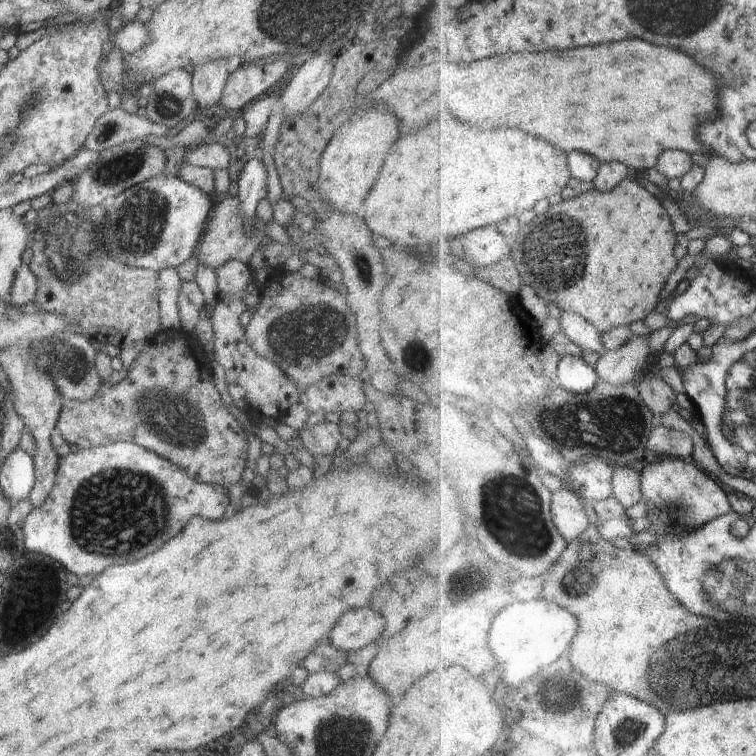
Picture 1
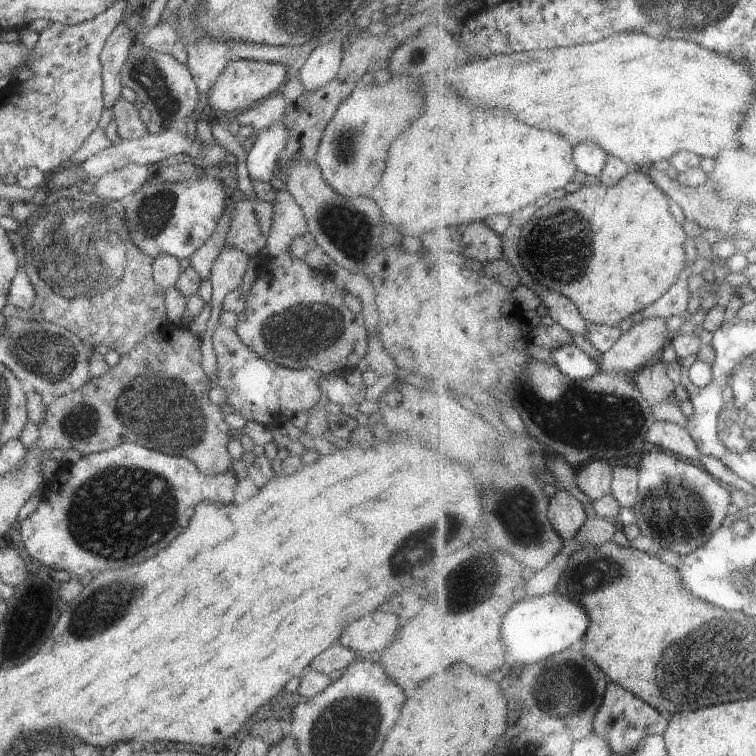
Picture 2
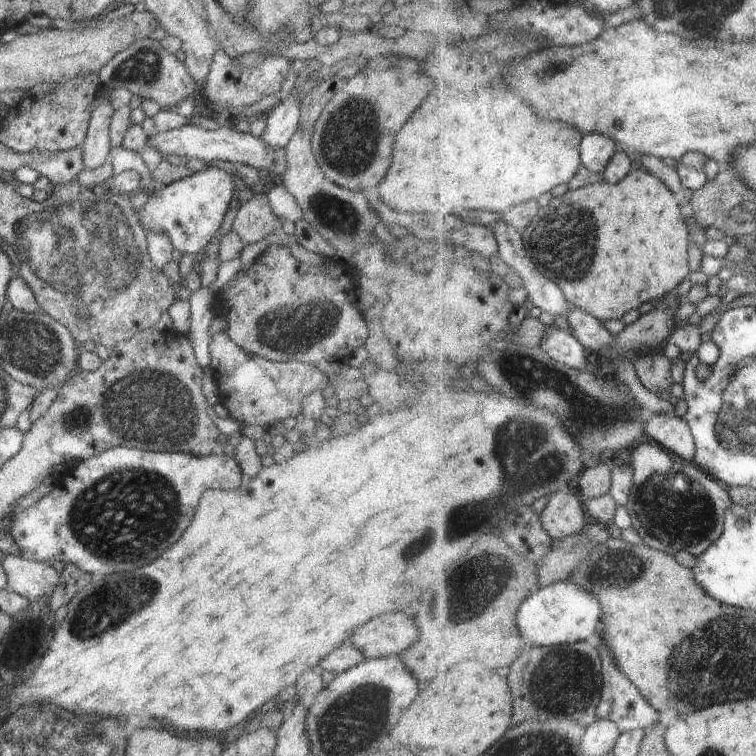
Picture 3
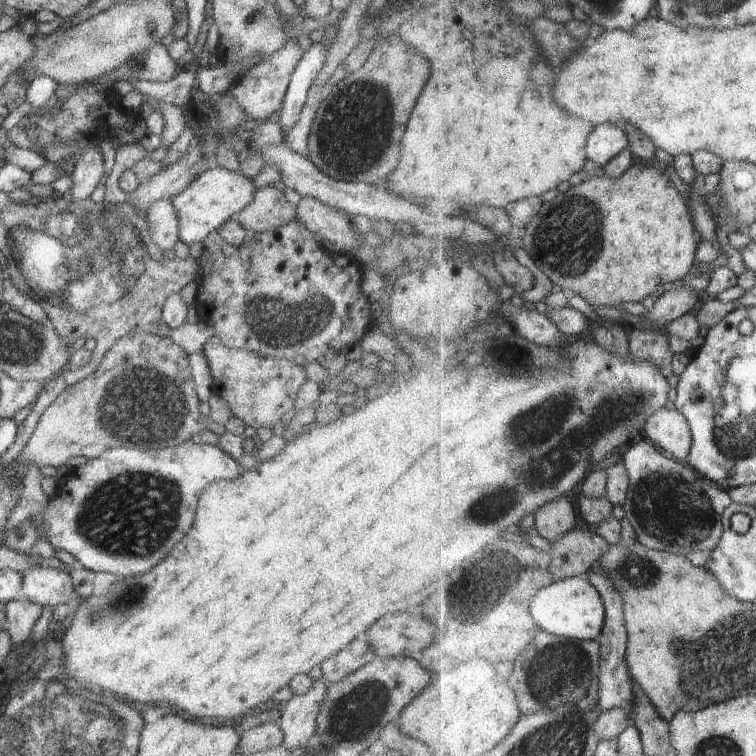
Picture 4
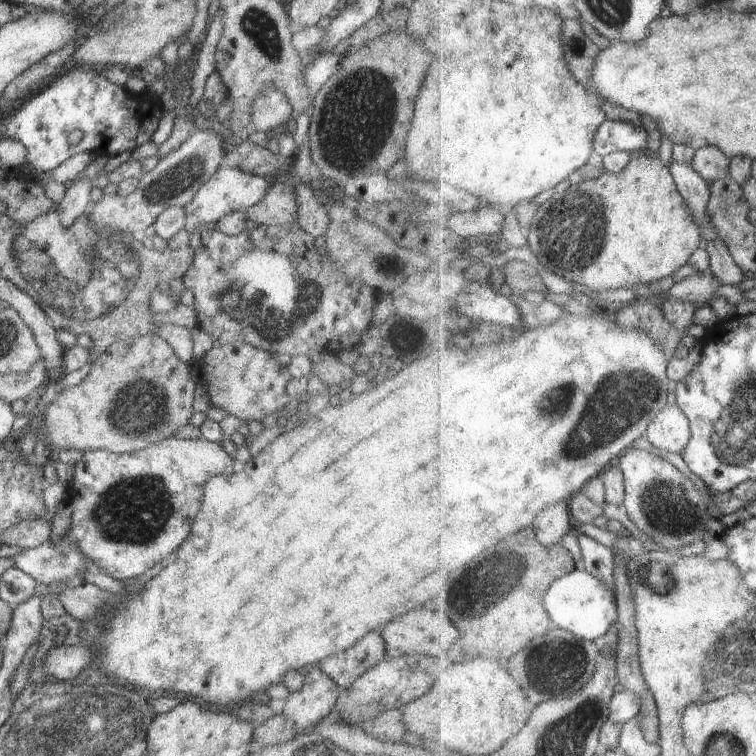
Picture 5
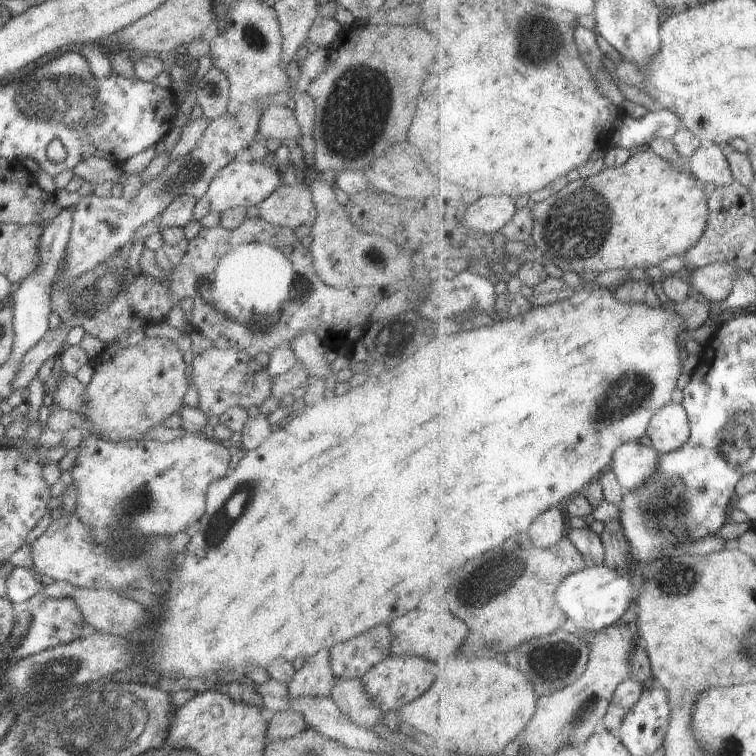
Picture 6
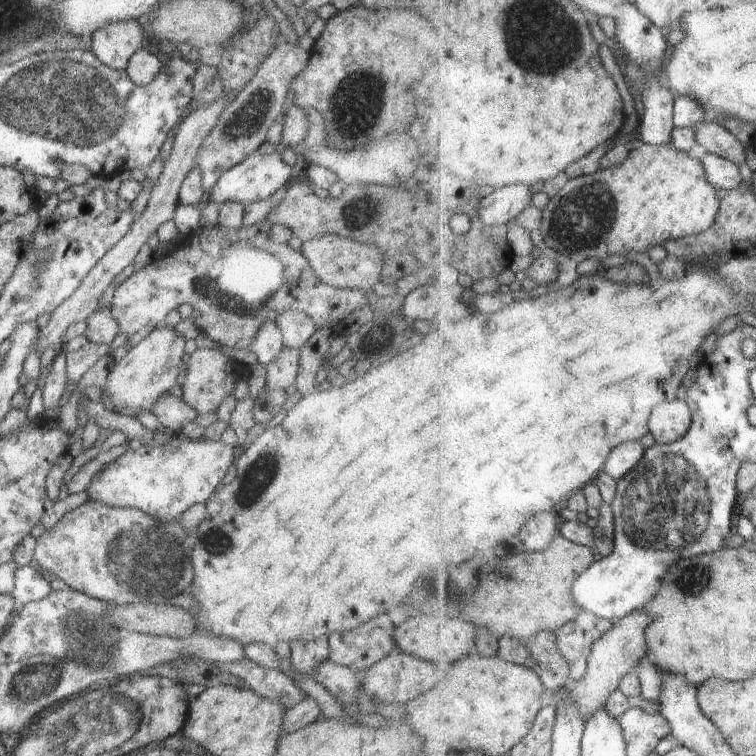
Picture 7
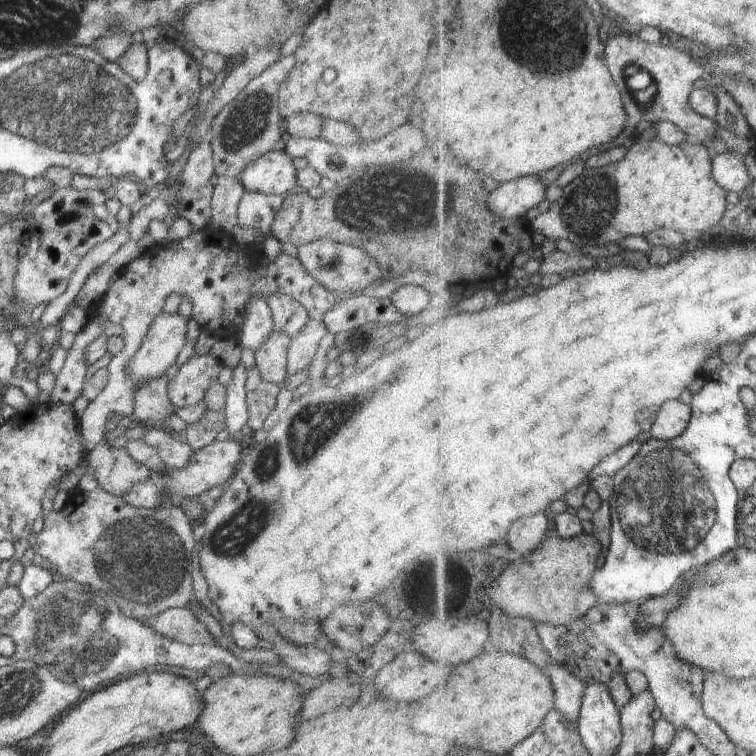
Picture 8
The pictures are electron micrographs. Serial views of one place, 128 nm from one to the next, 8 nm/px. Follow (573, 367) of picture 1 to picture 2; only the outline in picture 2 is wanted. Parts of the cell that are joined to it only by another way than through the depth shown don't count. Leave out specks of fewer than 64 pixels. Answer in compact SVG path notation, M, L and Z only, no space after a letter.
M577 342L561 346L552 352L552 356L559 371L571 379L589 379L602 370L600 361L592 359L578 347Z

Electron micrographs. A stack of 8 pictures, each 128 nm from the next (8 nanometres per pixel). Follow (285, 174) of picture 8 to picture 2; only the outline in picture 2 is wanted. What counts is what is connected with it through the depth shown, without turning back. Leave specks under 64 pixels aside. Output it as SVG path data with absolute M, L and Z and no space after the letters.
M206 174L199 179L175 183L148 180L123 202L130 242L152 260L162 253L174 255L178 260L190 259L212 236L232 194L222 180Z

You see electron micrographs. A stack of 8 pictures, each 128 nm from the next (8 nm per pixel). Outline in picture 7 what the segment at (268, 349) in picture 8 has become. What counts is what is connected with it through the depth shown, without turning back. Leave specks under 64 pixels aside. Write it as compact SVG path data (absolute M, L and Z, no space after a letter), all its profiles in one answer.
M285 347L282 356L278 356L274 362L270 362L266 369L266 387L270 390L286 391L294 386L296 376L300 372L299 352Z

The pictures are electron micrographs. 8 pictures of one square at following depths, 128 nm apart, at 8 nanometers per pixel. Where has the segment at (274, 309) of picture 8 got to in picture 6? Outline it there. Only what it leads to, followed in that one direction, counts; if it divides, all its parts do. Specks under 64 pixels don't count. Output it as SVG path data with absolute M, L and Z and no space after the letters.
M301 332L289 342L289 346L297 360L306 367L309 378L325 380L330 375L334 375L328 368L330 364L326 363L326 346L313 332Z

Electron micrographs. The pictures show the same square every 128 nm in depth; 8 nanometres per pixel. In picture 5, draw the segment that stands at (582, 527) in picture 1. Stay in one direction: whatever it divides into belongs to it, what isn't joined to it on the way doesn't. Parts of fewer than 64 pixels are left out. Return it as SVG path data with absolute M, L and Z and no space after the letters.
M562 501L537 516L532 527L537 539L546 546L558 545L564 536L574 532L570 502Z

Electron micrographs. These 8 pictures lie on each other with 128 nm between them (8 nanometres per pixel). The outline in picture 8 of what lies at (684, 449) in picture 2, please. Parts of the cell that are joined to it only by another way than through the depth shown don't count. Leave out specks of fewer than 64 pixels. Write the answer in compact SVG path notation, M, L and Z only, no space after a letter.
M670 400L664 404L660 418L656 420L656 424L652 428L654 437L664 441L680 438L690 427L692 418L692 406L688 406L680 400Z

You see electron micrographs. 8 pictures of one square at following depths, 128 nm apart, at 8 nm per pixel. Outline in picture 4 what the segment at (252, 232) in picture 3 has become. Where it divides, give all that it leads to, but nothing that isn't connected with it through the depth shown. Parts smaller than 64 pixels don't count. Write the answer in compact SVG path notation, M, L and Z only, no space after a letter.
M279 185L260 187L252 202L232 218L245 229L263 233L296 220L295 205L288 202Z

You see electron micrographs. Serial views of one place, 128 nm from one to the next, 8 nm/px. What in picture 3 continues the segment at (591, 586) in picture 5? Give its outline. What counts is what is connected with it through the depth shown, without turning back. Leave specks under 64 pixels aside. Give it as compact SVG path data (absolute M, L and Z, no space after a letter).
M570 580L544 586L540 592L530 595L520 608L518 622L528 642L534 642L540 646L560 646L560 644L584 642L590 636L594 636L600 630L602 616L604 616L604 610L597 595Z

